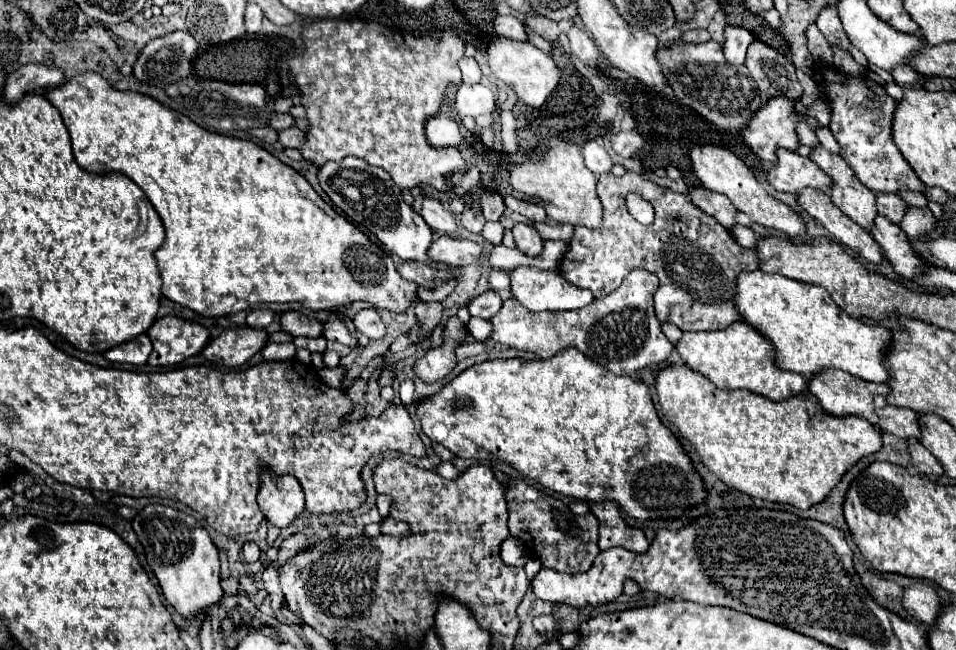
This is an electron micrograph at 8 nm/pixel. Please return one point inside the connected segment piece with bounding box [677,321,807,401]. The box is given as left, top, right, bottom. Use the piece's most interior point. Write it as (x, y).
(734, 358)

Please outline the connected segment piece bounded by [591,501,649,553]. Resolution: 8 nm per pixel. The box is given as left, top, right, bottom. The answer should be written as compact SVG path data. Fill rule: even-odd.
M595 503L591 505L593 515L599 519L599 547L611 549L611 547L623 547L627 551L633 553L645 553L649 549L649 541L645 537L645 533L641 529L633 529L629 525L625 525L625 521L621 519L619 507L617 503Z

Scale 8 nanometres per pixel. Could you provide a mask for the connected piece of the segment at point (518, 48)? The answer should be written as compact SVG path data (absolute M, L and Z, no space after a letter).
M497 37L493 43L489 43L487 59L489 69L495 73L495 77L507 83L531 107L541 107L545 99L551 95L551 91L557 87L561 77L555 61L541 49L533 47L529 41L513 41L507 37Z

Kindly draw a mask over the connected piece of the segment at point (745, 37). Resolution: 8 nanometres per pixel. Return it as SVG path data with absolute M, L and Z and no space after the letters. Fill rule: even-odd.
M727 25L725 31L725 43L723 43L723 51L725 51L725 59L733 65L743 65L745 61L745 53L749 43L755 39L747 29L743 27L731 27Z

